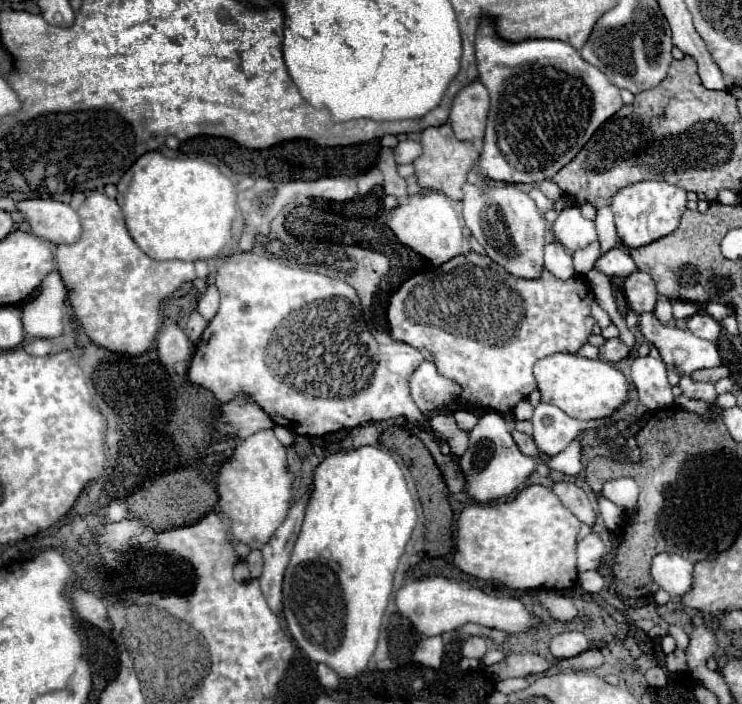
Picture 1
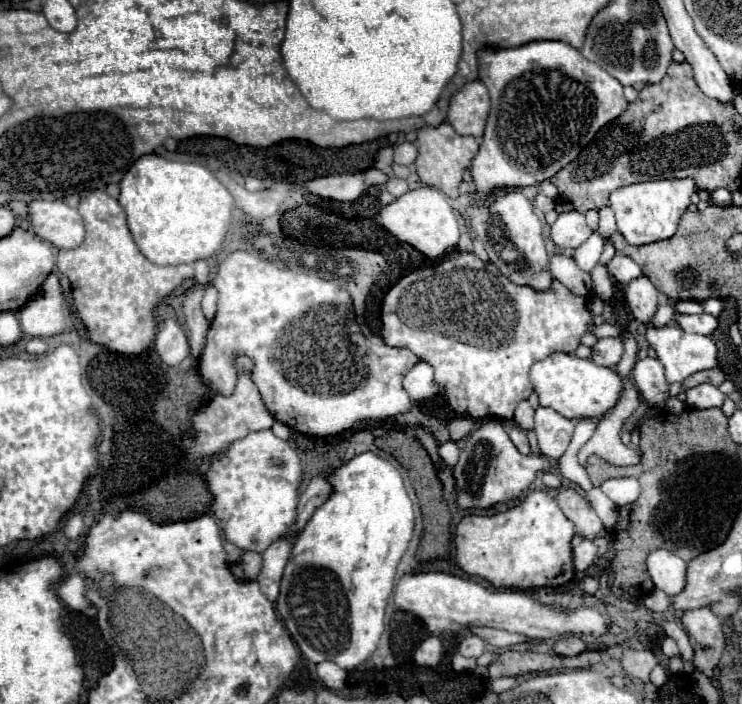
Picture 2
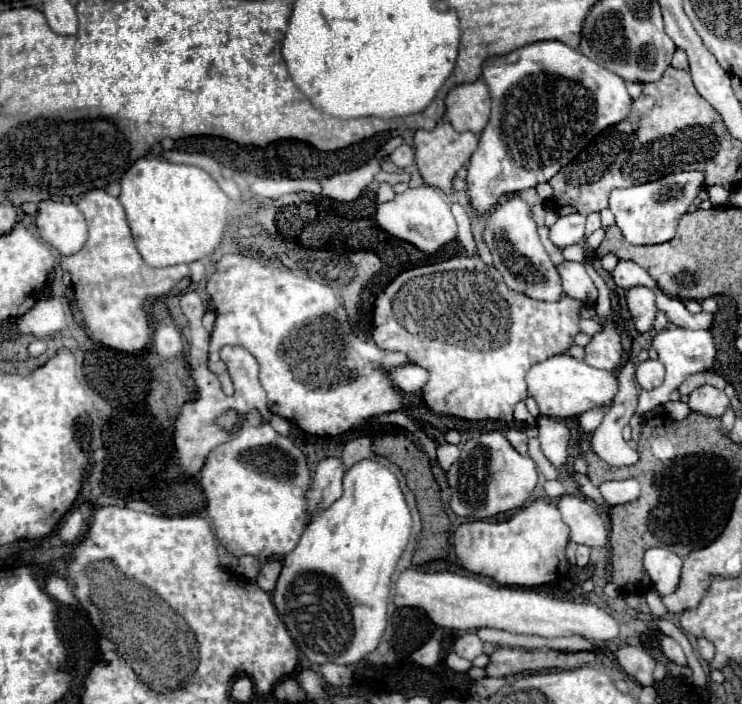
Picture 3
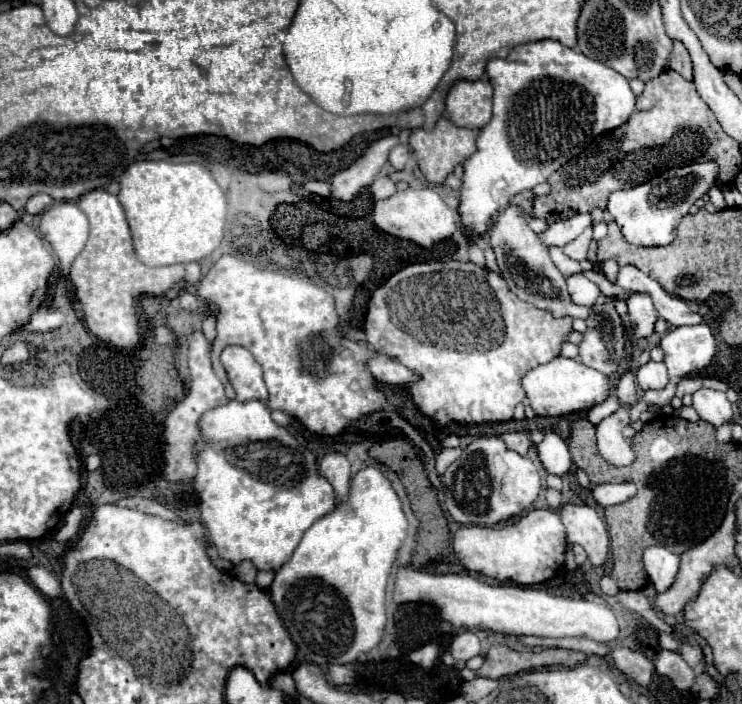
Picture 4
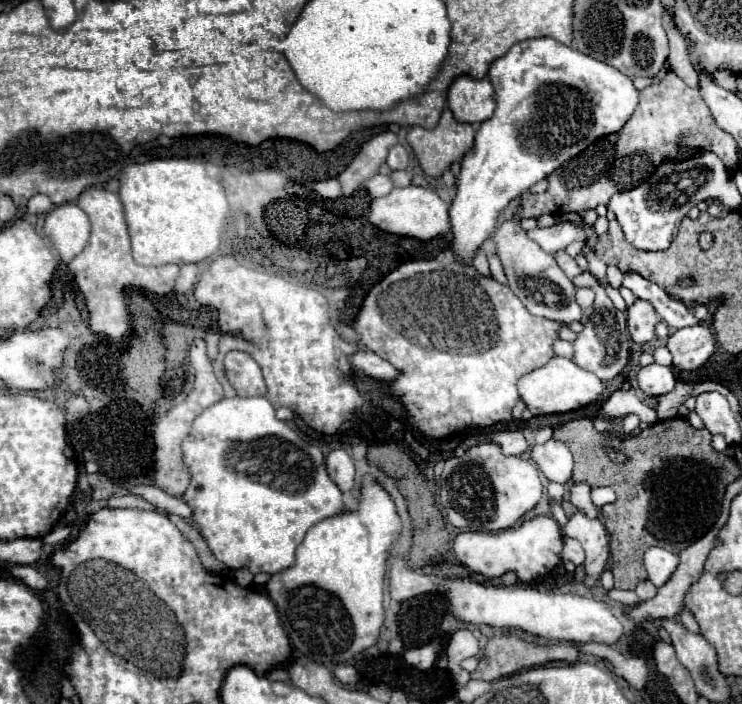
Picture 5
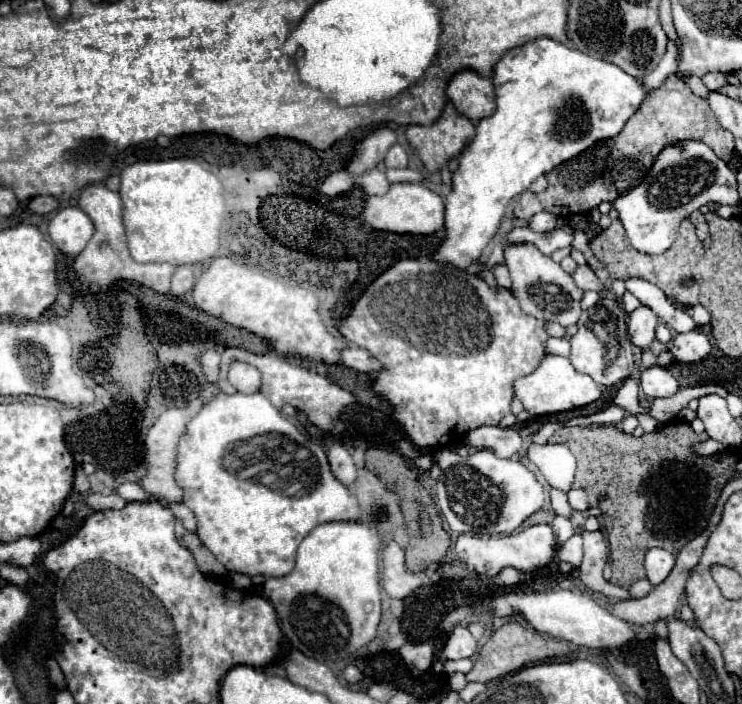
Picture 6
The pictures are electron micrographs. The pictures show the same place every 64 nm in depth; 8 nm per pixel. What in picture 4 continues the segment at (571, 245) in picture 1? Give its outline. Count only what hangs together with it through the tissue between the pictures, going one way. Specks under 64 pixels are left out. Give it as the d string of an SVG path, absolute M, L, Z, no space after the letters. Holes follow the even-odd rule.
M576 214L568 220L558 220L554 222L542 236L542 244L544 246L566 246L568 242L576 240L582 230L590 224L590 216L588 214Z

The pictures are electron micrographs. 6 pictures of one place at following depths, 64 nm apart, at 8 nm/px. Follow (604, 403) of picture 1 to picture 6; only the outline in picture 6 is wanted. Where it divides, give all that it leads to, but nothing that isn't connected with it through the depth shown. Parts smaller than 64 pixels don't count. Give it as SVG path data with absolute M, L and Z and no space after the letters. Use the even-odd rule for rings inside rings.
M552 354L544 356L540 366L532 374L518 378L514 384L514 390L516 390L516 398L524 404L530 416L544 416L544 414L574 410L574 408L592 404L602 394L602 388L588 374L578 372L568 358L552 356Z

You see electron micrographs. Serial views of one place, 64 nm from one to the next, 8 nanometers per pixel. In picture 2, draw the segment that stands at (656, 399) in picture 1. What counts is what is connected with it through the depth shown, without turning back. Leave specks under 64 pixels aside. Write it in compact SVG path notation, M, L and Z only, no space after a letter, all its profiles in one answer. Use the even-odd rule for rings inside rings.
M642 358L632 368L632 378L636 382L636 388L640 392L640 398L650 404L664 408L664 404L670 400L668 382L664 376L664 366L658 358Z

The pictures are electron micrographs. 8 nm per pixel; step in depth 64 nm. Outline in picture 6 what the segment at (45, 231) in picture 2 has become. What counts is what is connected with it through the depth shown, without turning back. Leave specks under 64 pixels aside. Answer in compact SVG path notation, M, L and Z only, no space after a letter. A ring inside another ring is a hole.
M62 206L48 222L48 236L66 256L78 256L92 238L92 220L78 206Z

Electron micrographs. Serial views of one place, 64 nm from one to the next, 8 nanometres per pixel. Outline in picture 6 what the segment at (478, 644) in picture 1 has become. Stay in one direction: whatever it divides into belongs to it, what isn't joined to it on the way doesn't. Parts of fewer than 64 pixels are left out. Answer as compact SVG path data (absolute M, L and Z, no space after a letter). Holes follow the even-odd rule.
M456 626L454 632L450 634L444 654L448 660L460 660L460 658L472 658L476 654L478 642L476 638L468 632L468 628L464 626Z

